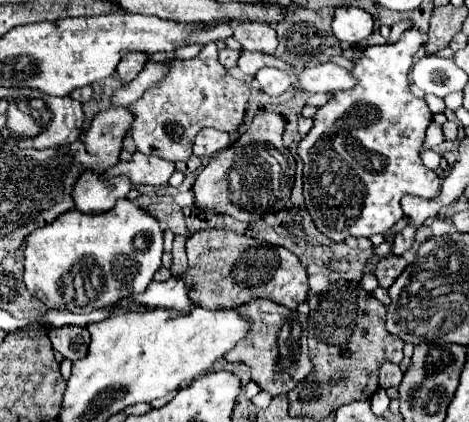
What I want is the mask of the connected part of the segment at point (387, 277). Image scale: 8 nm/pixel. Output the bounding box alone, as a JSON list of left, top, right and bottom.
[375,255,407,289]

